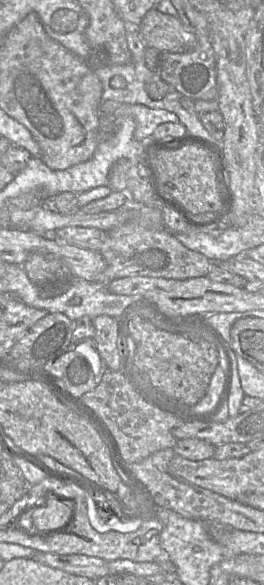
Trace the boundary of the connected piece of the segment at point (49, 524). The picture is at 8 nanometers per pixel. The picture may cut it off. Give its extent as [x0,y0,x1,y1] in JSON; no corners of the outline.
[20,493,72,532]

